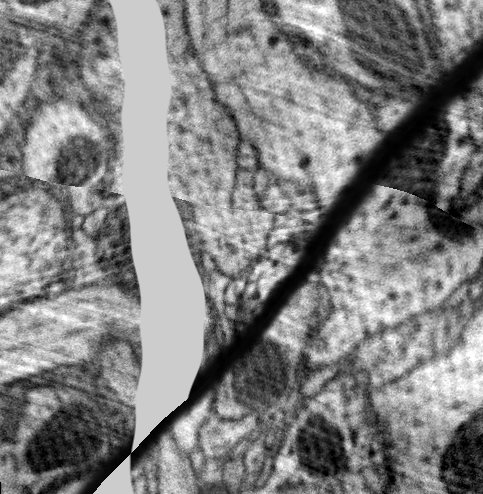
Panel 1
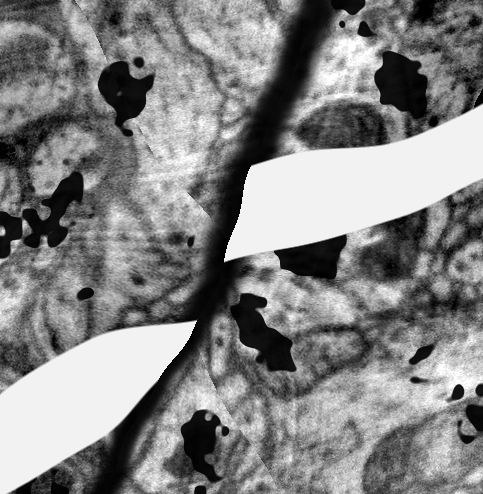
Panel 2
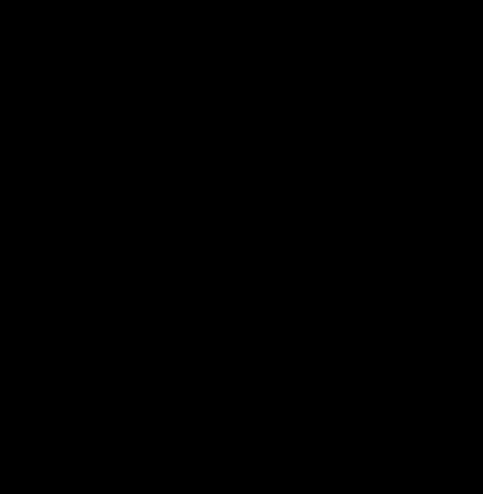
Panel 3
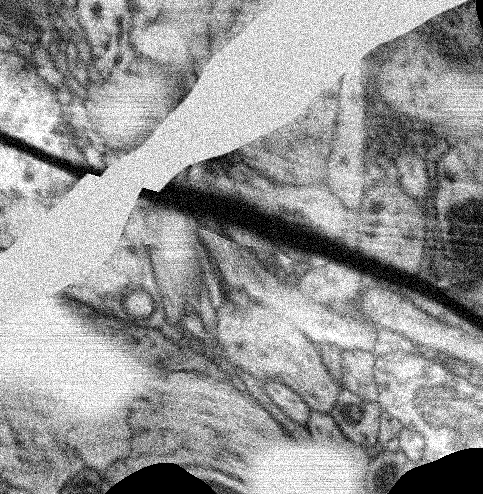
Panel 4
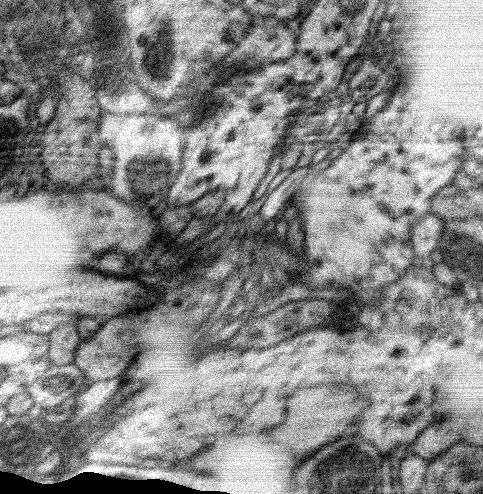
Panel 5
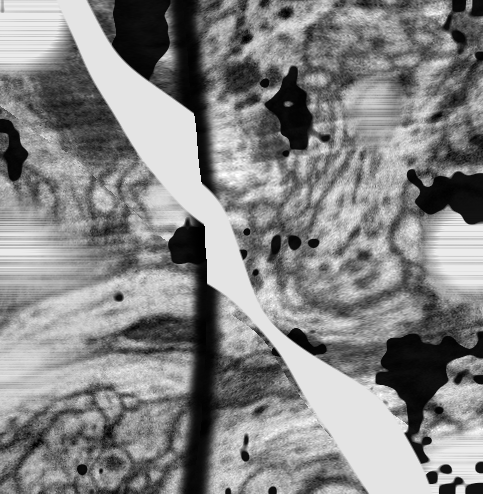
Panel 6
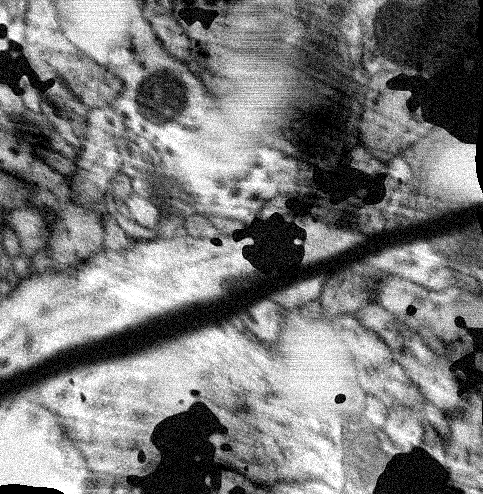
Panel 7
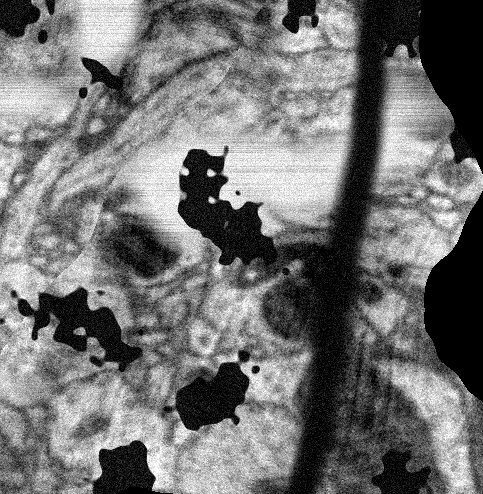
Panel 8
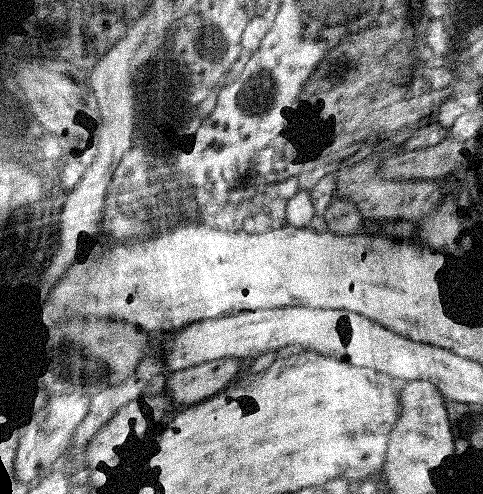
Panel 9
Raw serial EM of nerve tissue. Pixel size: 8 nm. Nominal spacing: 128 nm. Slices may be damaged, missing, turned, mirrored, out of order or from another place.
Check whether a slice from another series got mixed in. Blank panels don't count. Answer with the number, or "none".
8

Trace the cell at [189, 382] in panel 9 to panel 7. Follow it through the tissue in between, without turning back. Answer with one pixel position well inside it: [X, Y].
[260, 317]

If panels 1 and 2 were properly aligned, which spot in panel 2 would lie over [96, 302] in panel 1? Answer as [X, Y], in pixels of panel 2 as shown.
[60, 277]

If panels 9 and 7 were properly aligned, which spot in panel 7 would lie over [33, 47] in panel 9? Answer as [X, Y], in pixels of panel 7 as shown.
[418, 47]

